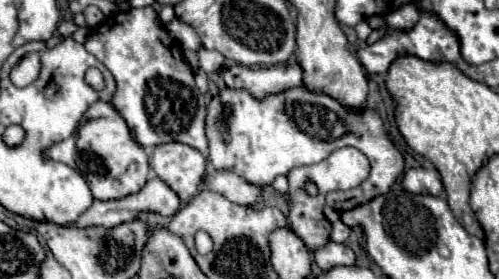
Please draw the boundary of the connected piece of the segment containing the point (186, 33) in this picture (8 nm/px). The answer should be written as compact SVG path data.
M172 19L172 21L166 25L166 29L168 29L168 33L170 33L176 41L180 41L180 45L182 45L184 49L192 49L192 51L200 49L200 37L196 37L196 31L194 31L190 25L186 25L184 21Z

